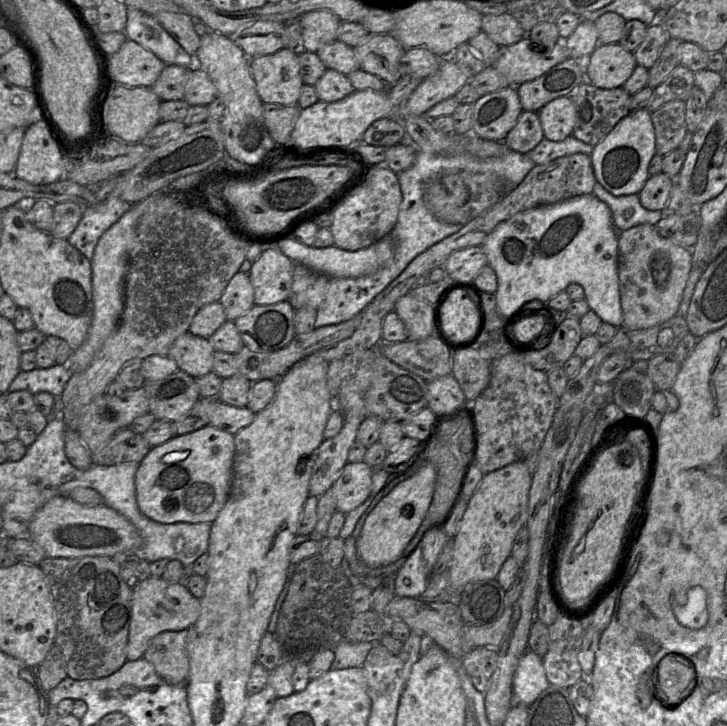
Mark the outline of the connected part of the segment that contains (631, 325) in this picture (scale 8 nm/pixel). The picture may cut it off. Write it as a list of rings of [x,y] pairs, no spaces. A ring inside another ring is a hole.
[[[641,224],[618,232],[618,276],[623,324],[618,329],[638,331],[662,324],[679,315],[679,306],[692,269],[692,250],[662,237],[656,225]]]

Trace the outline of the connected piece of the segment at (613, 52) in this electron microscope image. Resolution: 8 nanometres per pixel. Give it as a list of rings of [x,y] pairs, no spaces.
[[[619,43],[599,44],[592,54],[582,62],[585,81],[603,89],[623,87],[637,66],[634,53]]]

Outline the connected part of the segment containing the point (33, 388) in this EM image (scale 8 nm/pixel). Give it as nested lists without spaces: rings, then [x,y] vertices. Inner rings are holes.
[[[60,364],[50,368],[20,371],[10,384],[8,392],[27,390],[34,395],[48,392],[61,398],[71,375],[71,371]]]

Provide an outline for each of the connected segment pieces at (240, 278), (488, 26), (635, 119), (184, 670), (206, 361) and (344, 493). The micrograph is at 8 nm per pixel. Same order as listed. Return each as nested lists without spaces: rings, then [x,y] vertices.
[[[238,271],[227,284],[219,302],[227,320],[235,321],[254,306],[254,290],[249,273]]]
[[[509,12],[483,15],[482,31],[500,47],[515,44],[526,36],[525,30]]]
[[[647,108],[632,111],[594,146],[591,160],[595,178],[615,196],[638,195],[650,177],[648,166],[655,154],[656,140],[651,112]]]
[[[188,630],[161,632],[152,639],[144,653],[143,657],[169,684],[188,684],[187,636]]]
[[[186,332],[174,341],[168,357],[176,362],[179,370],[198,378],[212,372],[214,353],[208,339]]]
[[[348,462],[333,484],[337,510],[347,514],[361,505],[372,490],[372,467],[365,462]]]

